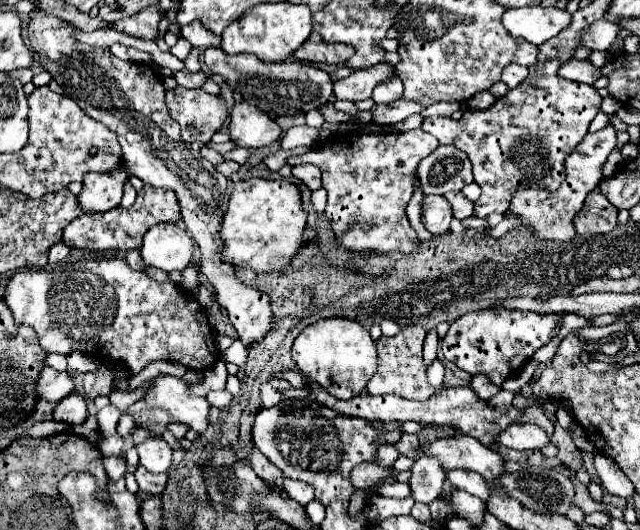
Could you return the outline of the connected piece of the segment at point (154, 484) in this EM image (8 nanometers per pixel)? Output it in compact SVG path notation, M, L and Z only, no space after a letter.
M137 467L135 479L139 483L139 491L149 493L149 495L161 495L165 491L165 483L169 477L167 475L155 475L143 467Z

